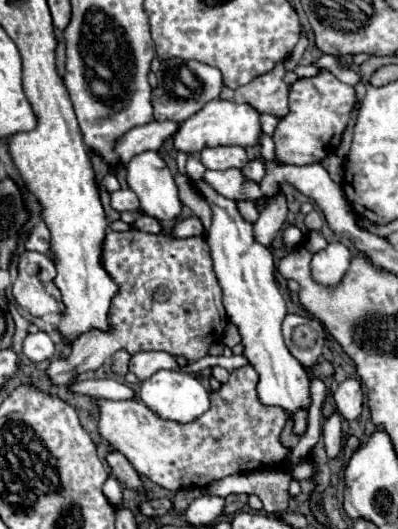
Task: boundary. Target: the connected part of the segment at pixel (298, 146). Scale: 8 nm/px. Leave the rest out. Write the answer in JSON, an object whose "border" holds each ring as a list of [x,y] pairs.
{"border":[[[319,72],[313,78],[297,80],[289,90],[289,114],[281,118],[273,134],[275,160],[283,164],[313,164],[333,154],[347,126],[355,88],[339,82],[331,72]]]}

